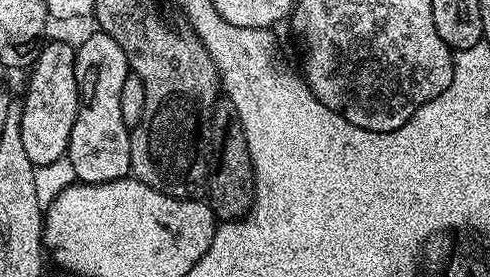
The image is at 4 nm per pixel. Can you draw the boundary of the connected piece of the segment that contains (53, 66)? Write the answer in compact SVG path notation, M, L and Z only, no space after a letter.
M63 40L44 43L35 63L29 69L31 77L23 92L21 103L21 134L18 136L25 154L33 165L48 164L64 159L69 146L69 134L73 134L73 122L79 113L79 87L75 73L76 45Z

